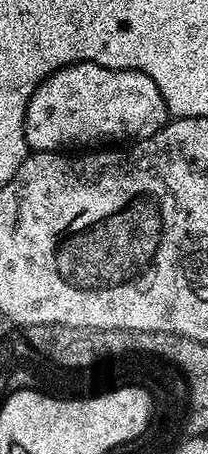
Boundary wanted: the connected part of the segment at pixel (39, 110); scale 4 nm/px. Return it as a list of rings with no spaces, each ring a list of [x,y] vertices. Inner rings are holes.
[[[79,61],[52,73],[36,88],[24,116],[29,150],[80,151],[105,143],[135,143],[153,137],[170,120],[158,83],[142,71],[107,69]]]

